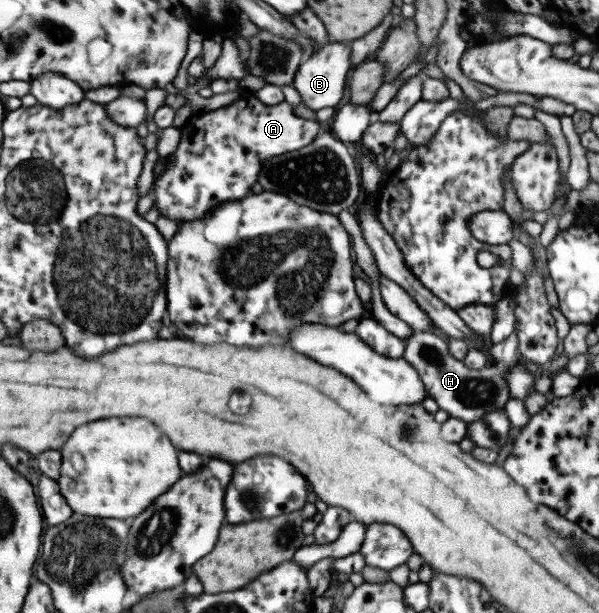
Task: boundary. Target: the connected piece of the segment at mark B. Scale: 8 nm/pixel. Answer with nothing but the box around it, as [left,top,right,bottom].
[292,42,352,111]

